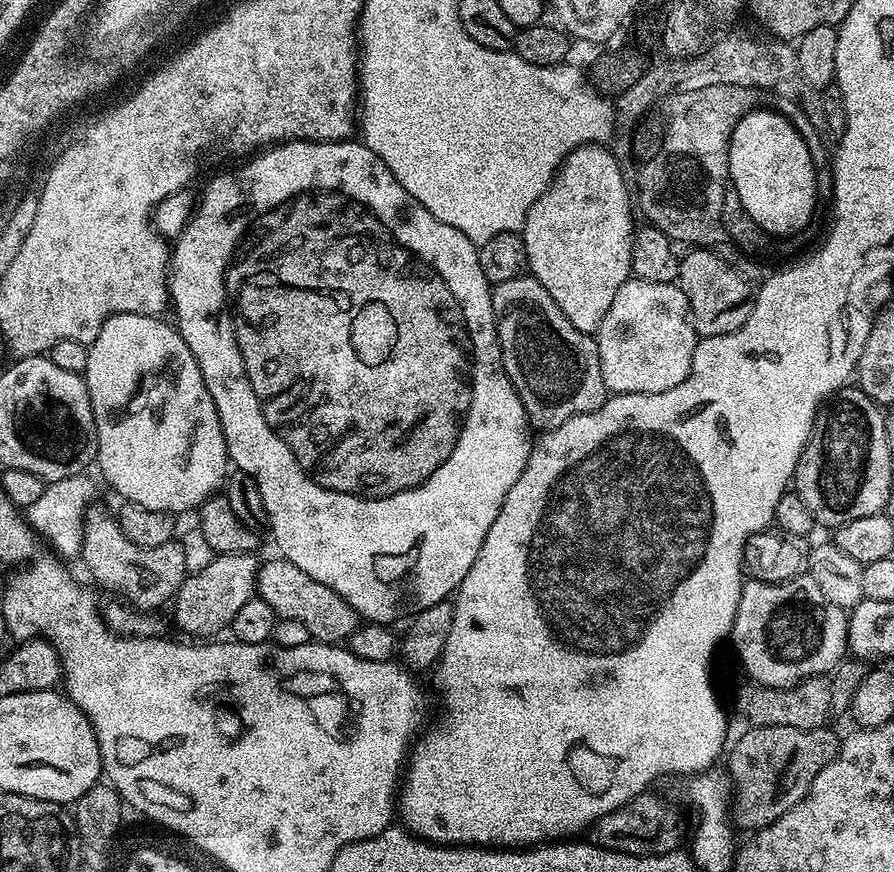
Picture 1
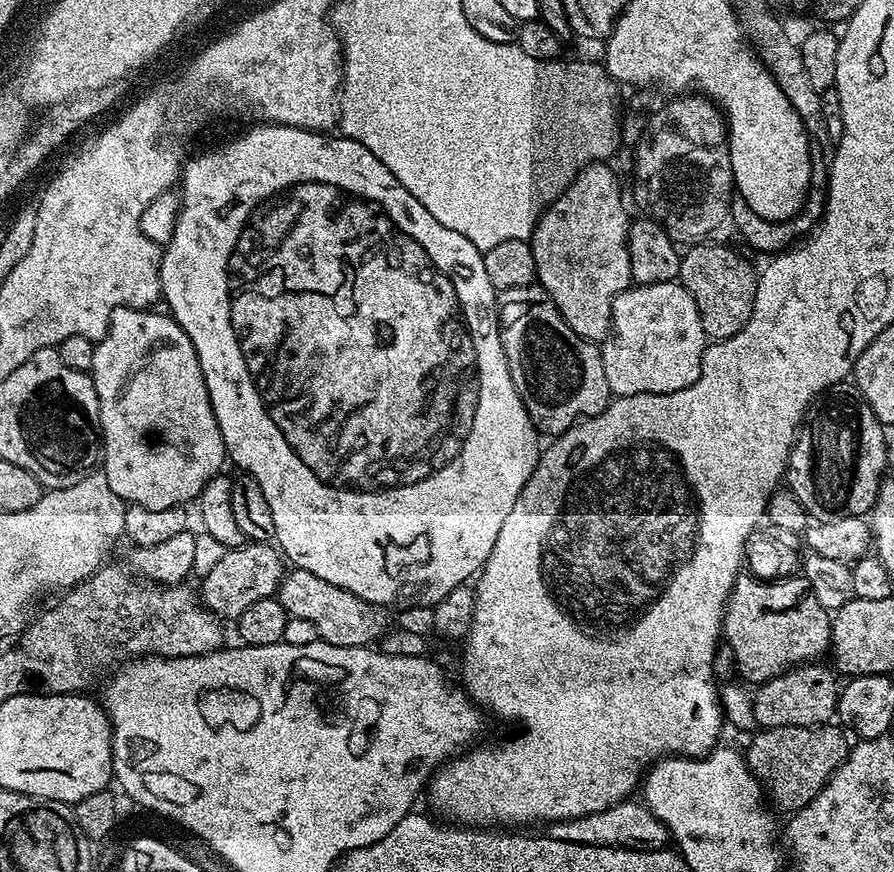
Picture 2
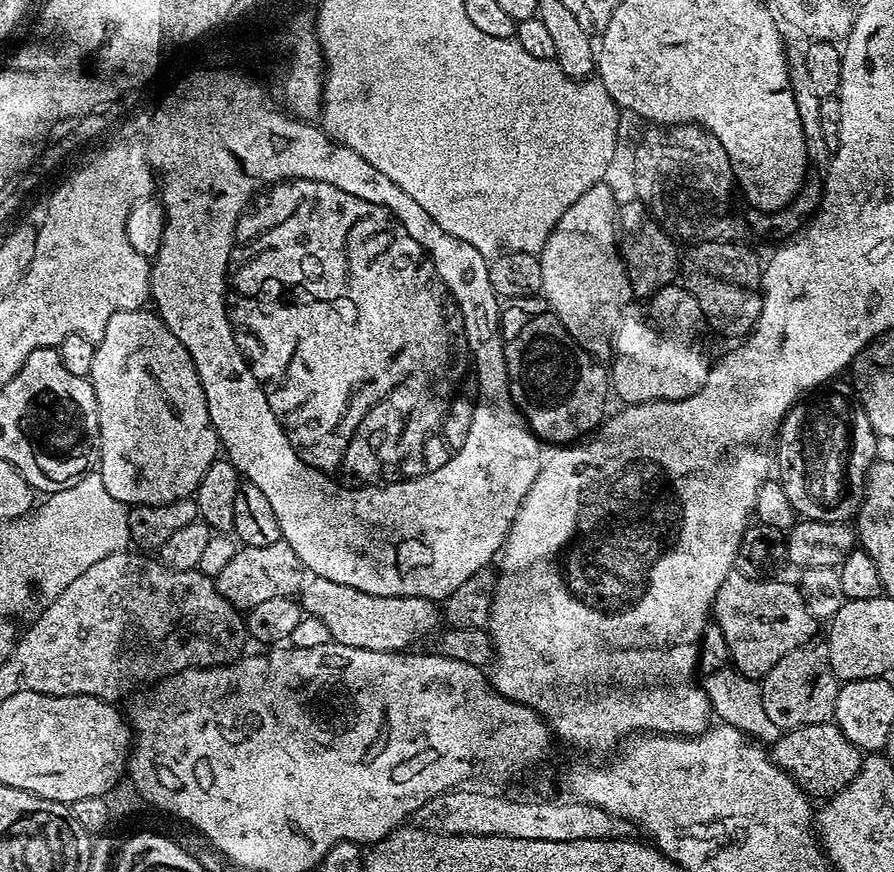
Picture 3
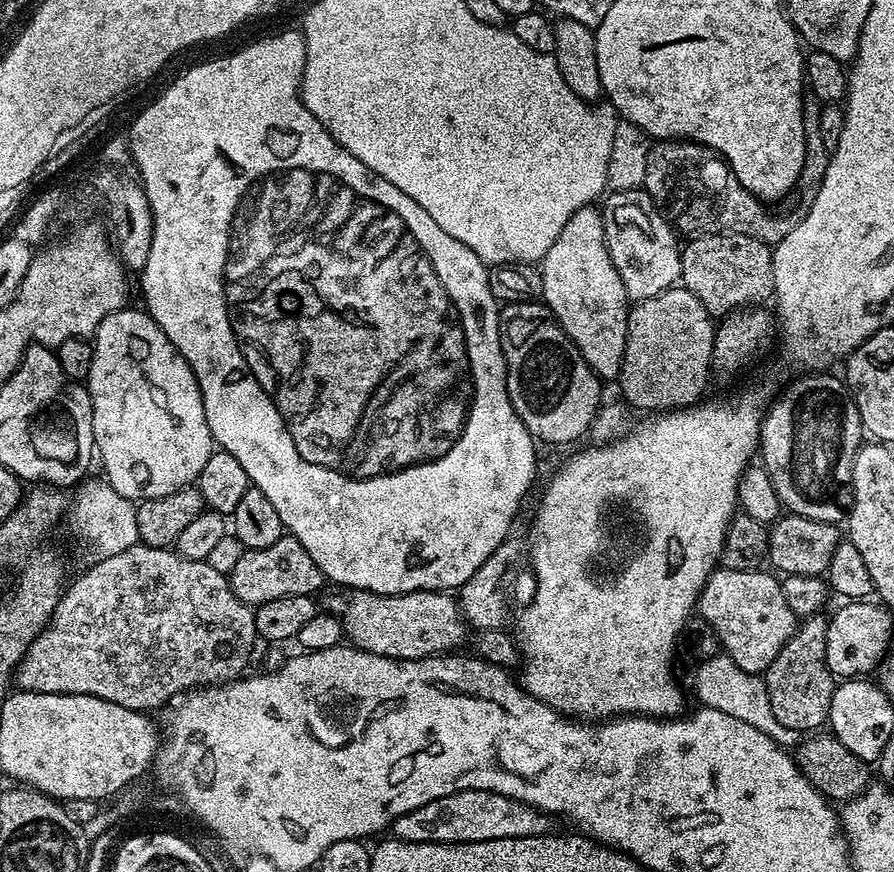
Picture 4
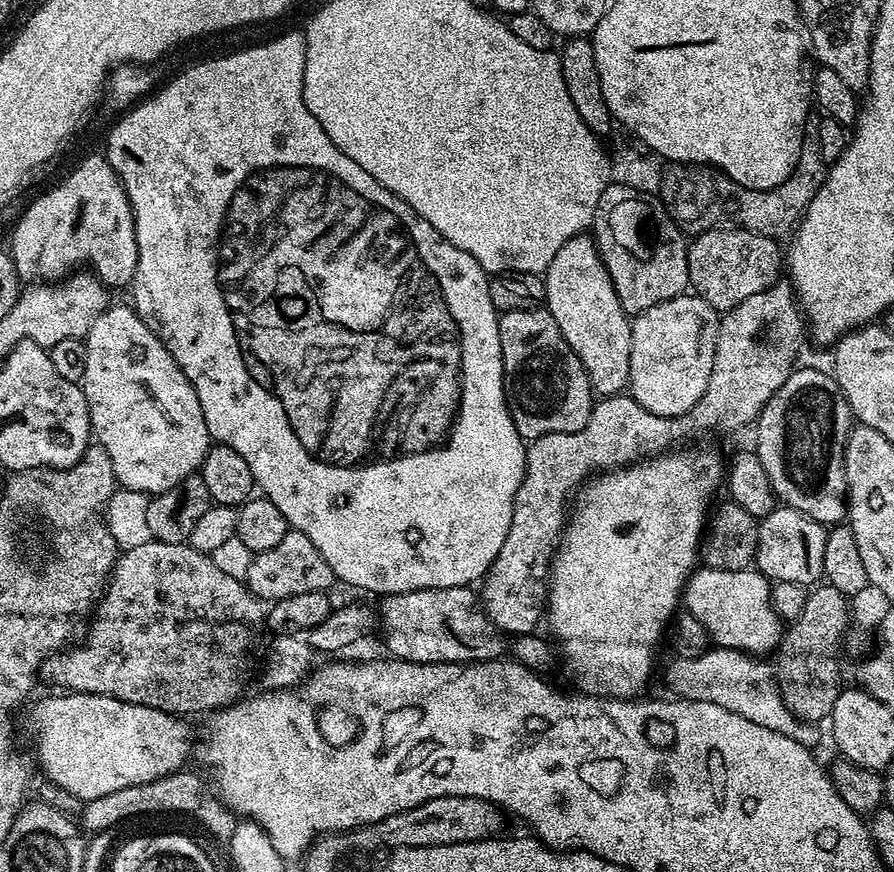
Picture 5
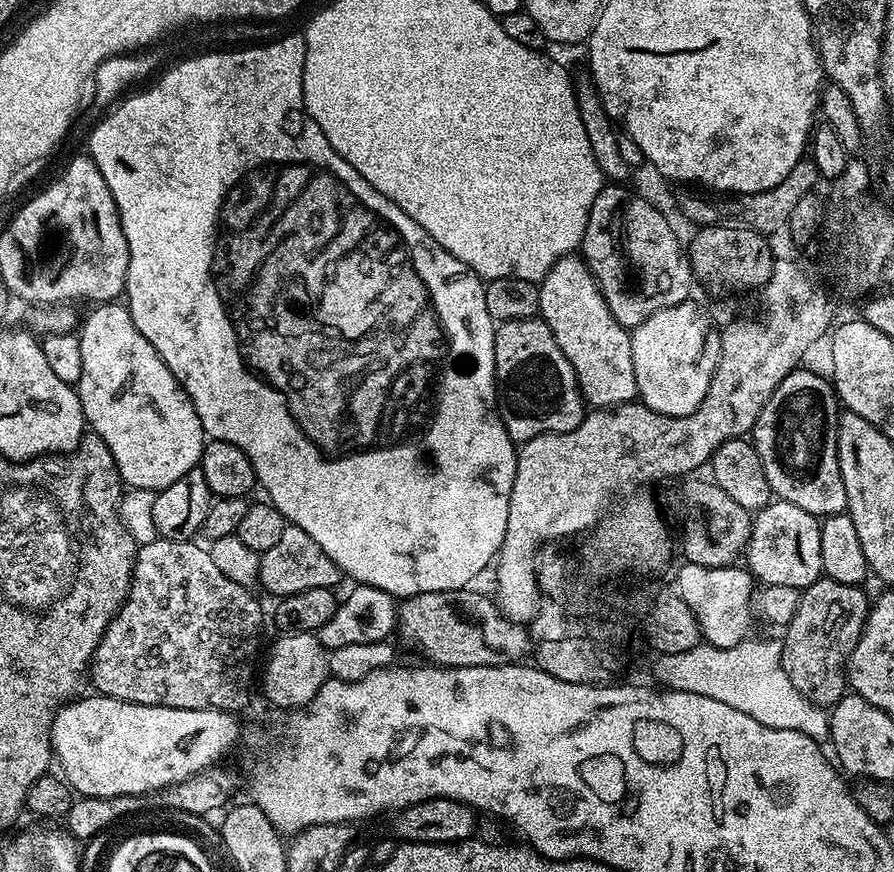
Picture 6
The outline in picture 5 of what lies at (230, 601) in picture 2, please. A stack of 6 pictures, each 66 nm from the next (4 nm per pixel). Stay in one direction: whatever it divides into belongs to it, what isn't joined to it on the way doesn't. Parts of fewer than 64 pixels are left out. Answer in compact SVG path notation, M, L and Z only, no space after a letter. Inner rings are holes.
M289 530L286 538L274 546L274 550L255 553L248 570L246 583L252 593L265 602L275 602L290 598L290 594L310 594L311 592L328 592L334 577L326 558L318 554L318 546L306 538L306 534Z

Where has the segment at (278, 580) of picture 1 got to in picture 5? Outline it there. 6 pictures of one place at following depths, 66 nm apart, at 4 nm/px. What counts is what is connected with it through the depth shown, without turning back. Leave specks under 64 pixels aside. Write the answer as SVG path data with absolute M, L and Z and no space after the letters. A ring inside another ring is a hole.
M471 587L463 588L427 588L426 590L410 590L409 592L393 592L385 595L384 600L378 604L378 612L382 617L382 628L384 624L384 644L389 648L391 655L397 660L409 660L410 662L418 662L419 664L473 664L476 660L498 660L505 655L506 640L499 628L494 626L494 622L490 622L490 618L483 610L481 601L478 599L477 593Z

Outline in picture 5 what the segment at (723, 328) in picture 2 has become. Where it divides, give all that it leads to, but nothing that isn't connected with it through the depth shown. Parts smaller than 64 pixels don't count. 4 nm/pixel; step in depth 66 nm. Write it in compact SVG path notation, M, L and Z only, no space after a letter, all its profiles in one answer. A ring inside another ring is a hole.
M719 228L699 233L688 246L688 282L691 291L701 296L717 313L738 306L750 294L758 294L782 276L782 248L770 236L741 228Z

